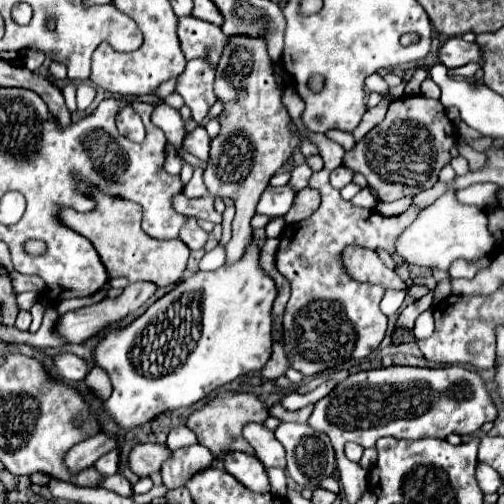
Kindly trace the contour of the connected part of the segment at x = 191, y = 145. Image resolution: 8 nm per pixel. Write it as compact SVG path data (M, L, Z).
M197 127L193 133L189 133L189 135L185 137L183 145L185 145L185 149L187 149L191 155L195 155L195 157L207 161L207 153L209 153L211 137L207 135L205 127Z

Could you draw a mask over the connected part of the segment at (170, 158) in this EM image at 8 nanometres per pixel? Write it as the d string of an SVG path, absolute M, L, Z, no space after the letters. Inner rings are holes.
M168 144L166 146L166 158L164 163L164 169L171 175L177 175L180 173L183 162L178 156L177 150L174 146Z

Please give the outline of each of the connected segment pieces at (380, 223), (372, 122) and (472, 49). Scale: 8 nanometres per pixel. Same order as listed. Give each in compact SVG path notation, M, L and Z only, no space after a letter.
M289 85L283 87L283 105L297 123L297 129L317 143L325 161L325 167L319 173L313 173L309 179L309 187L321 193L321 207L311 217L295 225L287 225L275 259L277 269L291 283L291 299L283 315L285 353L293 369L301 371L305 377L311 377L351 359L365 359L383 341L387 317L381 313L379 303L385 295L385 289L381 285L355 281L341 263L341 253L349 245L371 249L375 253L383 249L391 255L395 265L403 265L403 260L396 254L395 241L399 239L399 233L413 223L415 209L407 209L397 217L383 217L375 209L361 209L349 201L343 201L339 191L331 187L329 173L341 165L345 149L325 135L313 135L301 127L305 103Z
M383 99L377 107L367 109L367 113L363 115L363 119L361 119L359 127L353 131L353 137L355 137L357 141L361 141L361 139L363 139L363 137L373 129L373 127L377 127L377 125L383 121L383 117L385 117L387 107L389 107L389 101L387 101L387 99Z
M451 37L441 45L439 49L439 59L447 69L457 69L467 63L477 63L479 67L483 65L481 57L481 47L477 43L467 43L461 37Z

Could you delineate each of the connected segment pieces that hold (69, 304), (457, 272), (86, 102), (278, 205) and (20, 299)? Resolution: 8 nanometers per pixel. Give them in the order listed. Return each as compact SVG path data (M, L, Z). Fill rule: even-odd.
M99 291L89 297L66 299L56 304L55 309L62 315L65 312L93 305L107 296L106 291Z
M455 261L455 265L451 265L451 269L449 269L449 275L451 277L463 277L463 279L473 279L475 277L475 273L481 269L481 267L485 267L485 263L487 261L483 261L481 265L477 263L467 263L467 261Z
M79 84L77 86L76 101L79 110L85 110L94 100L96 96L95 89L87 84Z
M283 185L283 187L267 187L257 203L257 213L263 213L263 215L269 215L271 219L273 217L281 217L285 215L293 201L295 201L295 195L297 191L291 189L291 185Z
M33 291L23 292L17 295L17 305L19 310L30 311L32 306L37 302L38 294Z

